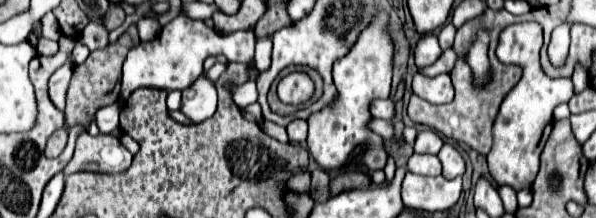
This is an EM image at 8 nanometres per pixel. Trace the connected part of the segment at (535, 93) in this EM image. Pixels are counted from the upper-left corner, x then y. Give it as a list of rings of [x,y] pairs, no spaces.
[[[532,62],[530,72],[522,74],[520,82],[506,94],[494,120],[494,144],[488,154],[488,168],[498,184],[508,184],[516,192],[528,188],[538,172],[540,152],[552,132],[552,110],[568,102],[574,94],[572,78],[550,78],[542,72],[540,62]]]

